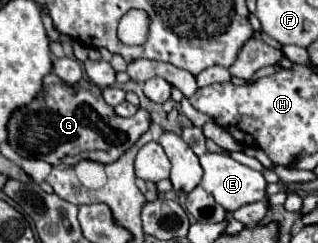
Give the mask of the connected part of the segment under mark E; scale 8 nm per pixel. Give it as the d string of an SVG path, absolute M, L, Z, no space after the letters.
M206 152L204 156L200 156L200 164L204 168L204 178L202 178L202 188L212 194L216 198L218 204L222 204L226 208L226 212L234 212L244 204L252 204L258 200L266 200L266 180L260 172L236 162L234 158L230 158L228 154L212 154Z

